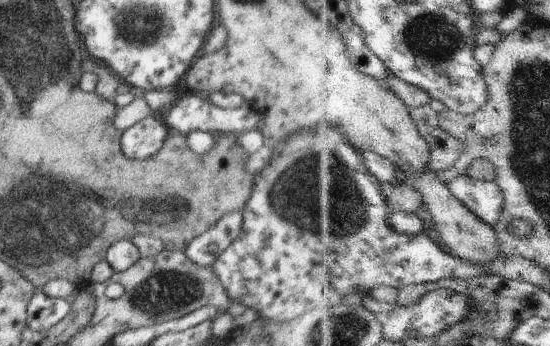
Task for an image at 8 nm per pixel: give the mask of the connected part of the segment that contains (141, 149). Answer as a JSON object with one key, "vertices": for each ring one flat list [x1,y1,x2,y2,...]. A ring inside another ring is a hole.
{"vertices":[[157,114,136,122,122,131,122,151,128,159,149,159,163,146,169,128]]}

